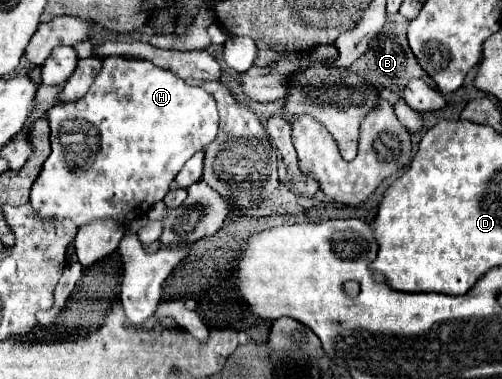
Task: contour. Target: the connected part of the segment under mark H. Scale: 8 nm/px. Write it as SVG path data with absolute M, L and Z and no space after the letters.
M125 57L103 59L101 73L95 77L89 93L71 105L51 107L47 119L51 125L51 155L31 187L29 205L41 219L71 219L77 227L105 219L127 225L145 215L167 195L185 161L193 153L203 151L217 137L219 129L215 101L205 89L191 87L171 71L159 69L145 59Z

